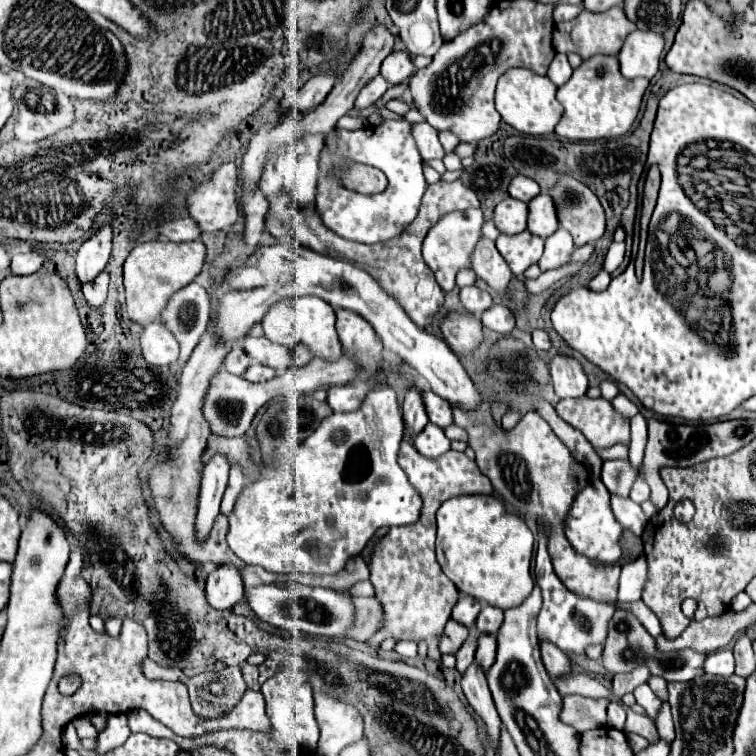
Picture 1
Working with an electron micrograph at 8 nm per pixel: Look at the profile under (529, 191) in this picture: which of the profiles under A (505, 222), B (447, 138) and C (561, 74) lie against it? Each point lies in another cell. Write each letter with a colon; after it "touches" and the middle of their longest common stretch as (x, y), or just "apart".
A: touches (518, 199)
B: apart
C: apart

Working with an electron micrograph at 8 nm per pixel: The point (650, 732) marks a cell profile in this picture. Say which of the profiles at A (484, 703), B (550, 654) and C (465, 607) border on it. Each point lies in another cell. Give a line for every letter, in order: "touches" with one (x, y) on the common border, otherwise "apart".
A: apart
B: apart
C: apart

